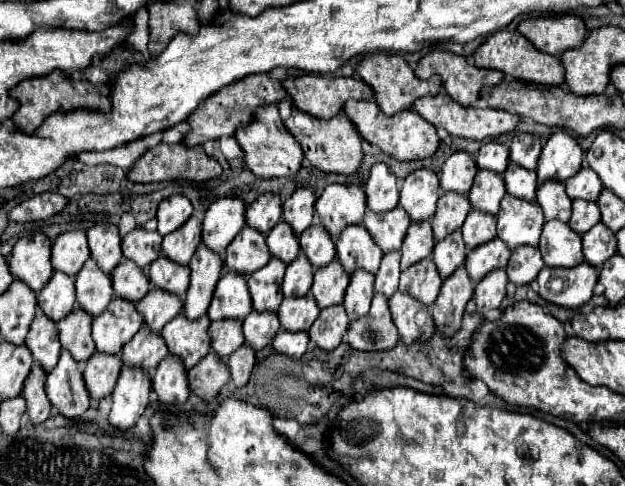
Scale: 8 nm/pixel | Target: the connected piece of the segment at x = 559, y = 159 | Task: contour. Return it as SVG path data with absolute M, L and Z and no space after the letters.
M554 132L546 146L542 148L542 154L538 158L538 182L548 180L560 180L566 182L570 176L574 176L580 170L582 162L582 148L580 144L568 134L568 132Z

